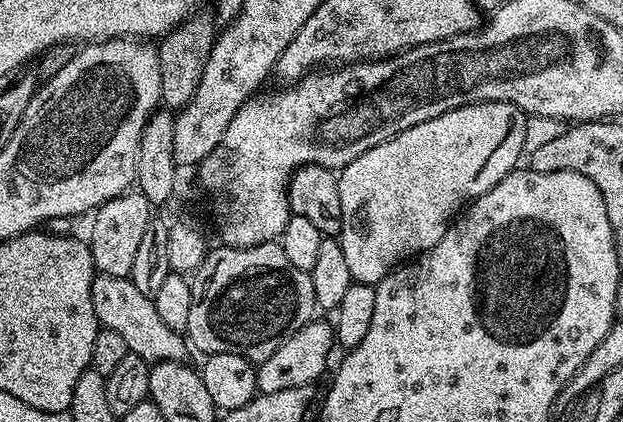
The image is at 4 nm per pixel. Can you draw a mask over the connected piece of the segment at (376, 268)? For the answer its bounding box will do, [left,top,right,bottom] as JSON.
[338,101,525,286]

